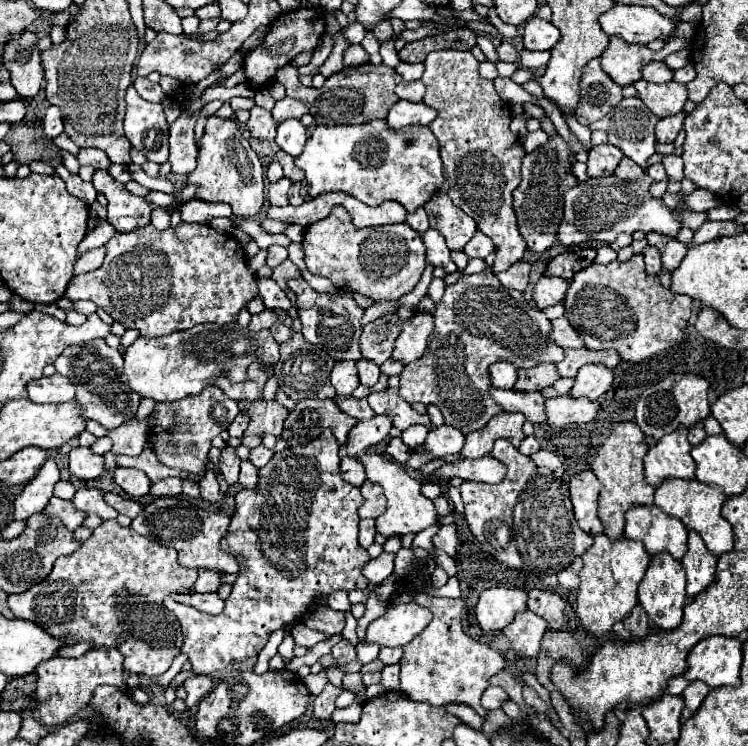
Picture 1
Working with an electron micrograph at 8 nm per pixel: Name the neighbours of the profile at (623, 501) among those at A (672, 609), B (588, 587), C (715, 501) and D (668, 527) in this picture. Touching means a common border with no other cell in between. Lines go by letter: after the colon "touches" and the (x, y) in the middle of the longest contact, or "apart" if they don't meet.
A: apart
B: touches (611, 537)
C: touches (653, 495)
D: touches (629, 508)

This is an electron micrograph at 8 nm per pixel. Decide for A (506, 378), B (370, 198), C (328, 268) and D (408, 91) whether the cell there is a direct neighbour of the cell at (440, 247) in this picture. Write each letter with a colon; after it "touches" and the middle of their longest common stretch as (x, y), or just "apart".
A: apart
B: apart
C: touches (424, 249)
D: apart

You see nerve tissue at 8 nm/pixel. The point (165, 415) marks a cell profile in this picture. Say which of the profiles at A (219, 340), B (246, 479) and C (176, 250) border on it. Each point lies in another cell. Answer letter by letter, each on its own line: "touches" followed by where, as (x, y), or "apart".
A: touches (185, 396)
B: apart
C: apart

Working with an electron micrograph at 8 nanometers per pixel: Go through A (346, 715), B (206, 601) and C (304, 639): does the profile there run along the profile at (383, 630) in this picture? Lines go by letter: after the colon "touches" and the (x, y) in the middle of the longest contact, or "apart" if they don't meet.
A: apart
B: apart
C: apart

